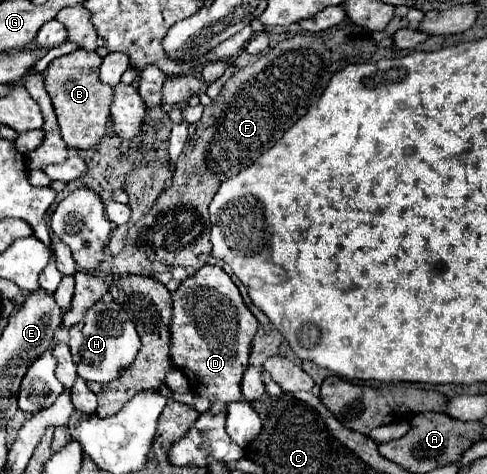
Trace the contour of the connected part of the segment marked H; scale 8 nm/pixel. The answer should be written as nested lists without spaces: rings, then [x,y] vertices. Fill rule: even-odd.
[[[111,295],[97,301],[85,315],[83,321],[69,329],[71,341],[71,353],[73,361],[77,363],[77,375],[85,381],[97,381],[97,383],[111,383],[121,377],[125,369],[135,361],[137,351],[141,347],[137,329],[133,321],[127,317],[127,313],[117,305]]]

